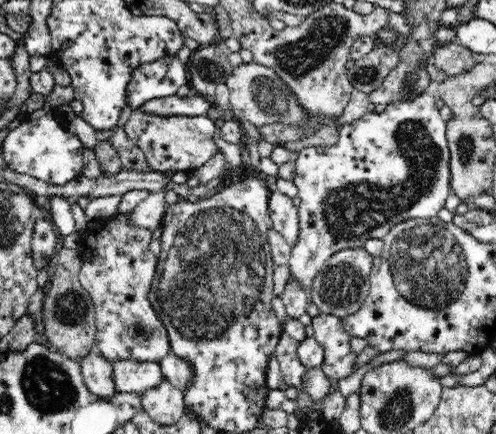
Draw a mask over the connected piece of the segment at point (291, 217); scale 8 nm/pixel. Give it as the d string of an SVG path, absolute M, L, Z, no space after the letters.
M275 187L270 188L268 206L273 228L293 247L299 235L298 207L292 203L292 198L280 193Z

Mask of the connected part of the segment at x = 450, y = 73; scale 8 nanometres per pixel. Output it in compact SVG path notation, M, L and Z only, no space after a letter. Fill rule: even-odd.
M442 44L434 51L434 65L448 77L459 76L474 69L477 63L473 55L468 48L462 48L458 44Z

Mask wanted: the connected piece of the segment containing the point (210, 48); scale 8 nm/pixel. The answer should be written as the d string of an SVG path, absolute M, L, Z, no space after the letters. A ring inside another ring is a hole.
M217 40L213 44L200 46L199 49L192 51L190 54L190 62L186 67L189 76L188 85L192 89L192 93L212 99L218 84L226 83L233 72L232 64L229 62L229 56L232 52L227 48L226 44Z

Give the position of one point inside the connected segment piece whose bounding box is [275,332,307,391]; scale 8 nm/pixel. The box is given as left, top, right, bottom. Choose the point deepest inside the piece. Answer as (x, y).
(292, 370)

